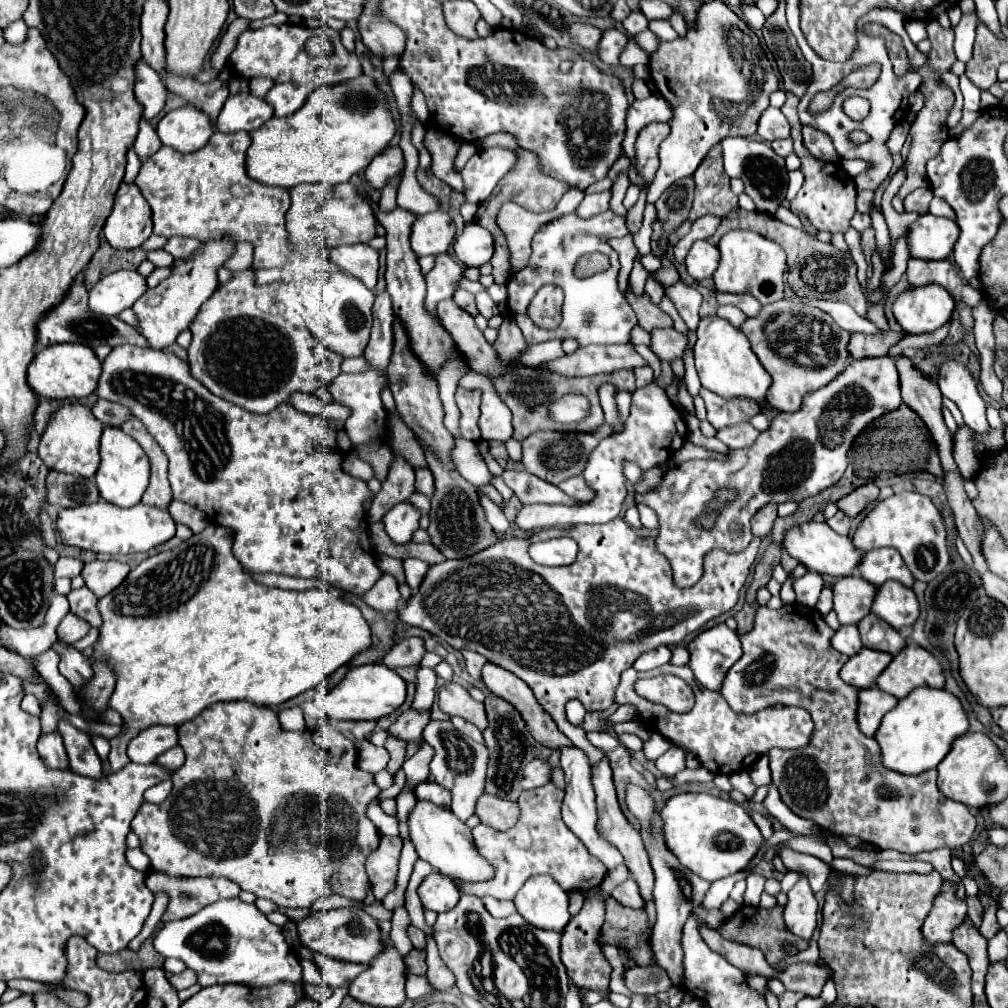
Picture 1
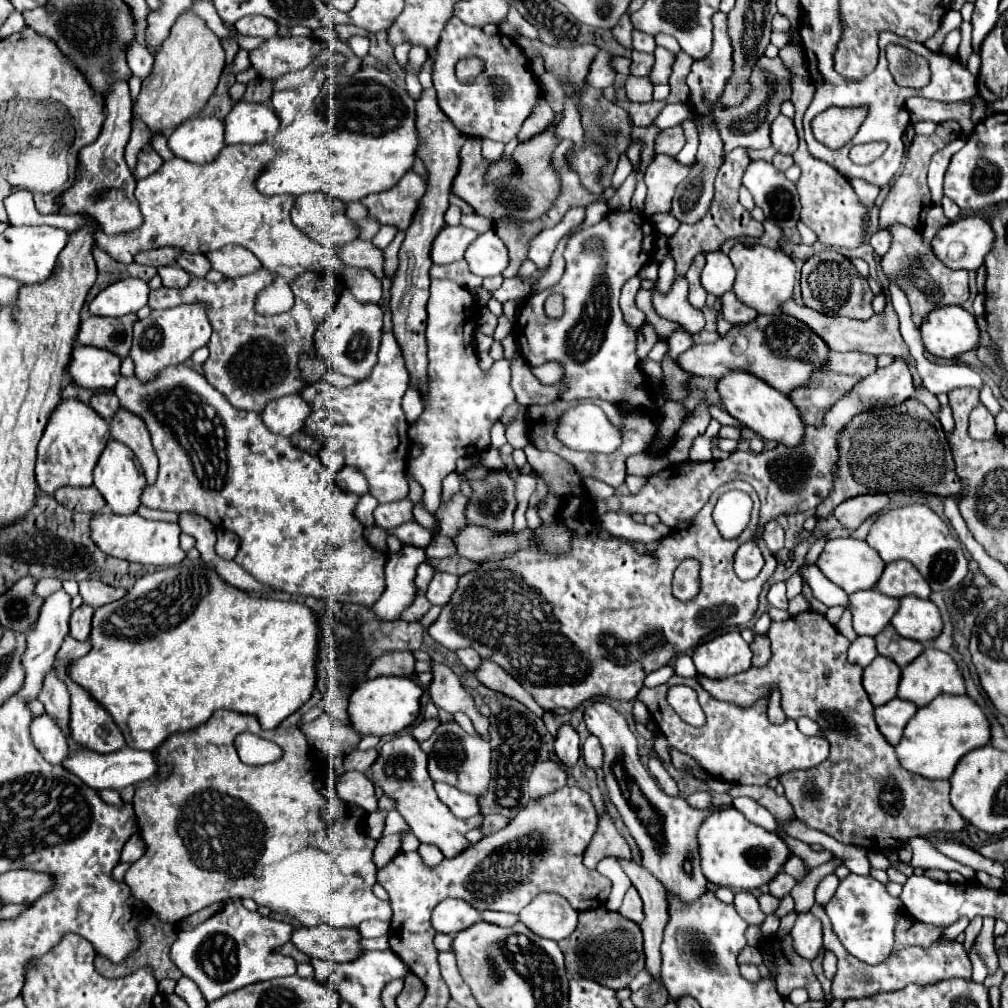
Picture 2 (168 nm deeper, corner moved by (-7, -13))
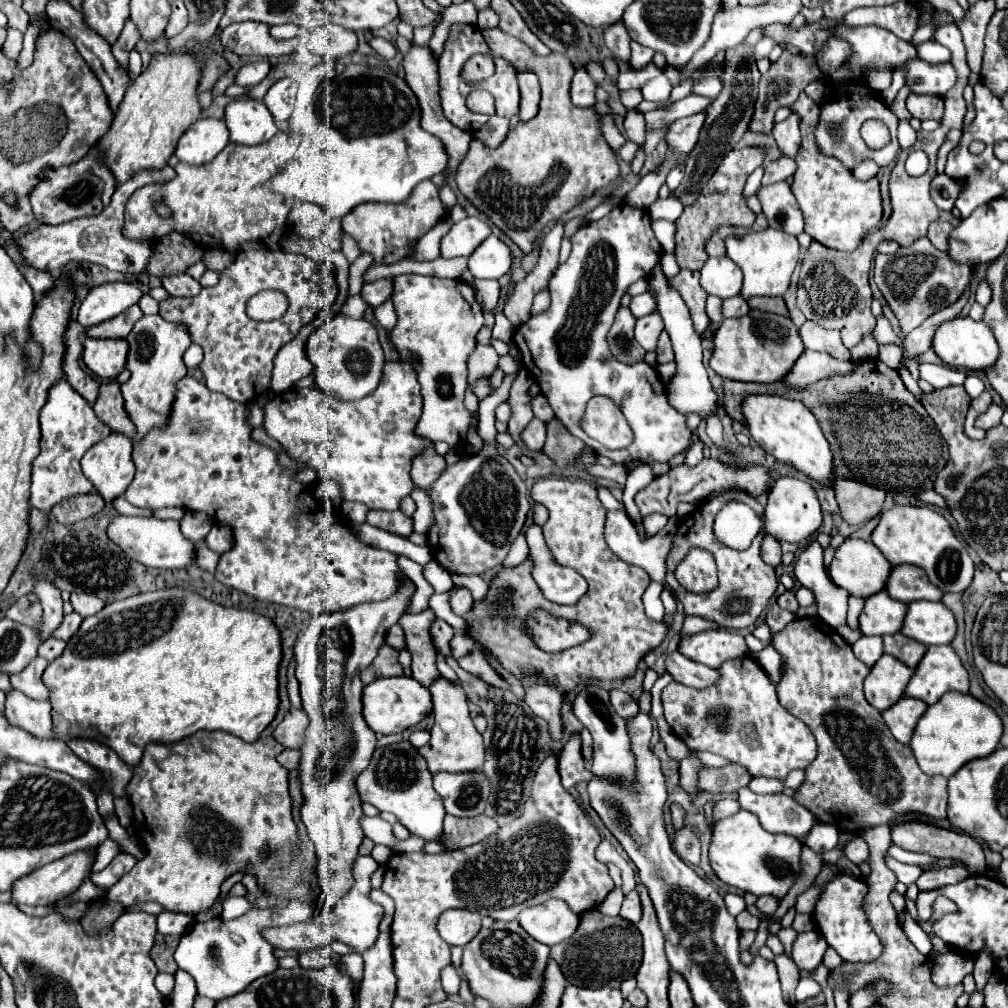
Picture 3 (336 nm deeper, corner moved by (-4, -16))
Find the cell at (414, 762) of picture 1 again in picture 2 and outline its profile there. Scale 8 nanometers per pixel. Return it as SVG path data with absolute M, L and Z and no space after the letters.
M393 809L393 811L389 813L389 817L385 819L385 829L383 829L382 836L401 833L401 831L405 831L407 827L409 827L407 821L403 821L403 817L399 815L399 811Z

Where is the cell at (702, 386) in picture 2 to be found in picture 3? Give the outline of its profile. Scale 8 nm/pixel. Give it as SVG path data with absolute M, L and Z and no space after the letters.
M878 358L858 362L858 370L850 376L836 376L836 378L820 380L806 388L794 388L794 386L786 386L782 382L744 384L744 382L724 380L724 410L732 420L742 422L740 420L742 418L740 400L742 400L742 396L748 396L748 394L778 394L778 396L784 396L790 400L800 400L806 408L810 408L810 412L816 416L816 420L830 444L830 450L834 452L834 476L830 476L830 480L834 480L834 482L840 478L862 480L866 484L874 484L876 488L882 488L888 492L904 490L910 494L920 494L926 488L928 490L934 488L934 480L936 480L938 472L948 462L948 448L946 448L934 420L928 416L926 408L922 406L922 402L906 390L898 372L888 368Z

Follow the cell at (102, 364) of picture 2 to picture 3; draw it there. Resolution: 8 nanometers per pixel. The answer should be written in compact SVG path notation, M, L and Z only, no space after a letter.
M94 340L84 342L84 364L100 380L114 380L126 364L128 344L126 340Z

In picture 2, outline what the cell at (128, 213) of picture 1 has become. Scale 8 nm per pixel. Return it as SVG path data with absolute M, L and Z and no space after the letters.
M127 81L111 83L109 91L105 93L105 109L107 109L107 119L103 123L101 135L95 143L79 151L75 183L63 193L59 193L57 205L61 213L91 215L107 235L115 235L121 231L131 231L139 227L143 221L137 209L137 199L133 197L135 177L131 175L123 157L125 145L131 135L131 109L133 109Z

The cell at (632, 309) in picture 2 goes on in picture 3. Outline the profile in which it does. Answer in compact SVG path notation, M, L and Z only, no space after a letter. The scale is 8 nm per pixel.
M620 306L616 312L616 320L608 332L608 344L616 360L626 364L636 364L644 360L644 348L634 340L636 318L630 308Z

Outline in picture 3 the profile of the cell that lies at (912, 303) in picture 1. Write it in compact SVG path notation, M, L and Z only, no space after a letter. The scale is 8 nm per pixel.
M956 316L954 320L946 320L944 324L938 326L938 332L934 332L932 348L940 360L954 368L964 368L964 370L974 370L982 372L984 368L992 366L998 358L998 344L994 340L992 330L984 322L976 322L970 316L960 318Z

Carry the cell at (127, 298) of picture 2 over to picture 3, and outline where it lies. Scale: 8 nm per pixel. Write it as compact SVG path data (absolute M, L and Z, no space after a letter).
M108 282L108 284L96 286L82 302L78 312L78 322L84 328L90 328L94 324L110 320L126 312L126 308L138 304L142 296L144 292L138 286L128 282Z

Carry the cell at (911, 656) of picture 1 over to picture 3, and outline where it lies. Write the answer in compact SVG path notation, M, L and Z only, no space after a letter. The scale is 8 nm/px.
M928 646L904 694L934 704L944 692L968 692L968 672L950 646Z

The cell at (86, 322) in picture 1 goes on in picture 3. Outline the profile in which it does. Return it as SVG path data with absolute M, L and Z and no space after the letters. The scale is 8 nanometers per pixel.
M134 306L134 308L130 308L128 312L124 312L124 314L116 316L116 318L110 318L110 320L106 320L102 324L96 324L96 326L88 328L86 336L88 338L104 338L104 340L108 340L108 338L110 340L116 340L116 338L124 340L128 336L130 328L132 328L132 316L134 316L134 322L140 320L142 310L138 306Z

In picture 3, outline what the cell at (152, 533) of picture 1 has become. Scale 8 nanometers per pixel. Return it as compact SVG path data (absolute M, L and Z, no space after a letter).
M116 516L114 520L110 520L110 528L106 530L106 534L130 558L142 562L144 566L152 566L152 568L184 568L184 566L192 564L194 544L182 536L180 524L176 520Z

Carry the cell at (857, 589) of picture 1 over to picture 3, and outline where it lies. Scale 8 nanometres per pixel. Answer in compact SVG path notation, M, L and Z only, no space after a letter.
M886 590L866 598L864 610L858 618L858 628L864 636L896 634L906 616L906 604L892 600Z

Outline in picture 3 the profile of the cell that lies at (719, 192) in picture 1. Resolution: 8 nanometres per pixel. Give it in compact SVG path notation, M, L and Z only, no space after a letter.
M742 148L742 150L732 150L724 156L724 160L720 162L718 170L714 172L714 176L710 178L708 186L702 190L700 198L684 208L682 216L674 222L676 224L676 260L680 268L688 268L688 270L700 270L704 266L704 262L708 260L706 254L706 242L712 238L712 234L718 232L720 226L744 226L750 228L756 220L756 214L746 206L746 200L742 198L742 188L746 178L758 168L762 166L762 150L758 148Z

